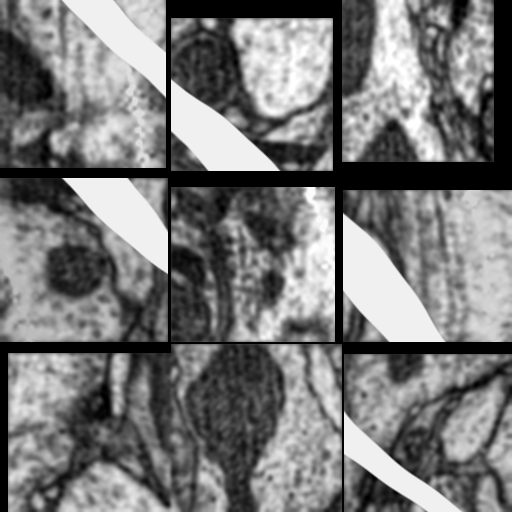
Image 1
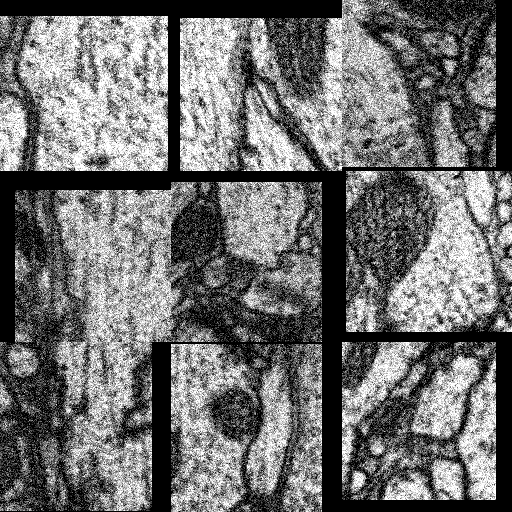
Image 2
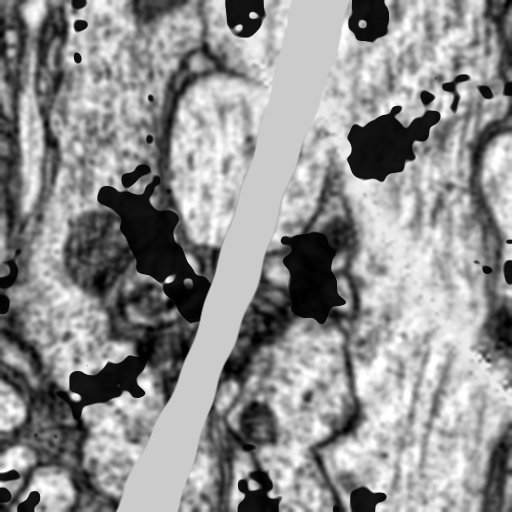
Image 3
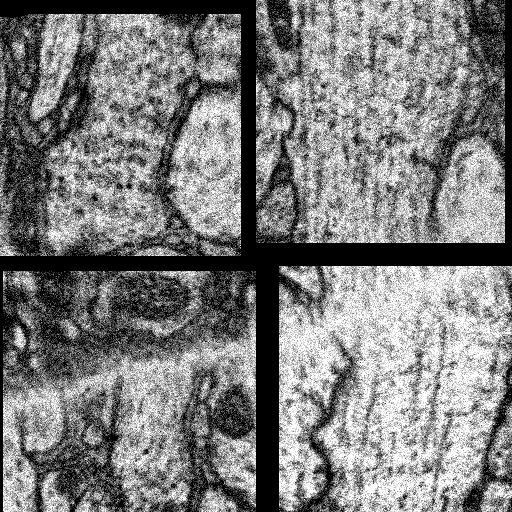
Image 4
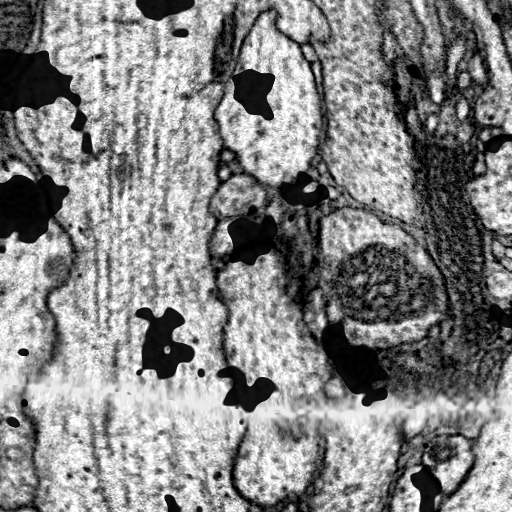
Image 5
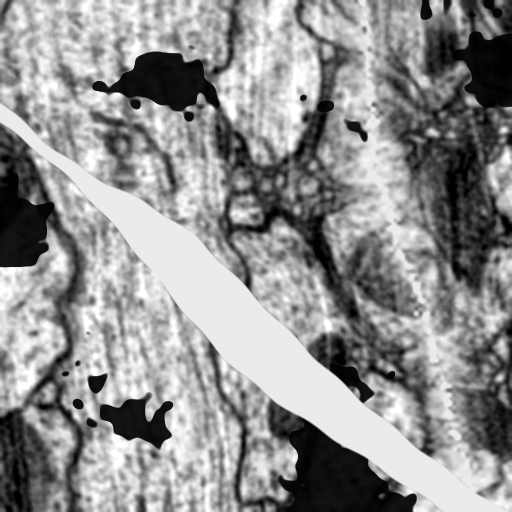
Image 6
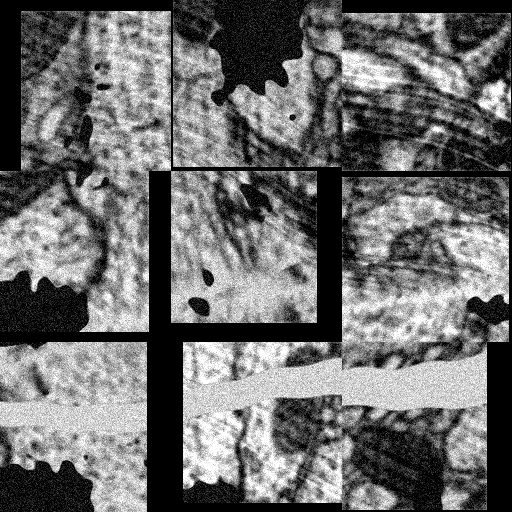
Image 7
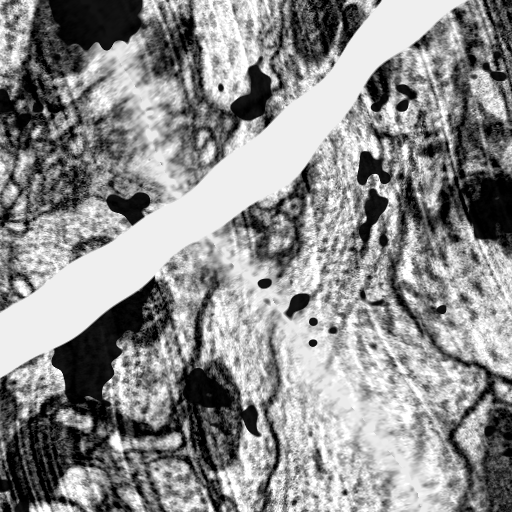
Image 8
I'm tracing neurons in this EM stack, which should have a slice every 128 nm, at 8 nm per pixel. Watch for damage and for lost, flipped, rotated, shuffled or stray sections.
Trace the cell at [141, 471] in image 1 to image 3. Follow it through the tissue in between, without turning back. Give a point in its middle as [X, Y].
[201, 62]

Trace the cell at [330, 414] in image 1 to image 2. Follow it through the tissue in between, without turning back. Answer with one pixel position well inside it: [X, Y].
[451, 159]

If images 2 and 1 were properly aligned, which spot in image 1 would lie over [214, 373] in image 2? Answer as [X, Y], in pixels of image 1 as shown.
[65, 236]

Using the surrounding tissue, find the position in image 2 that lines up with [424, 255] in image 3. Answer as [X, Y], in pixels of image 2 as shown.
[118, 273]

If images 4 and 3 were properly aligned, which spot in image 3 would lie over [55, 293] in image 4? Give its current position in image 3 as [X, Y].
[33, 298]

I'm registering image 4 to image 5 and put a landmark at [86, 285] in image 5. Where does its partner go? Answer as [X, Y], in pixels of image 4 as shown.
[465, 292]

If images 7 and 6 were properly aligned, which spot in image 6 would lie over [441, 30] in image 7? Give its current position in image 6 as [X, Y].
[413, 68]

